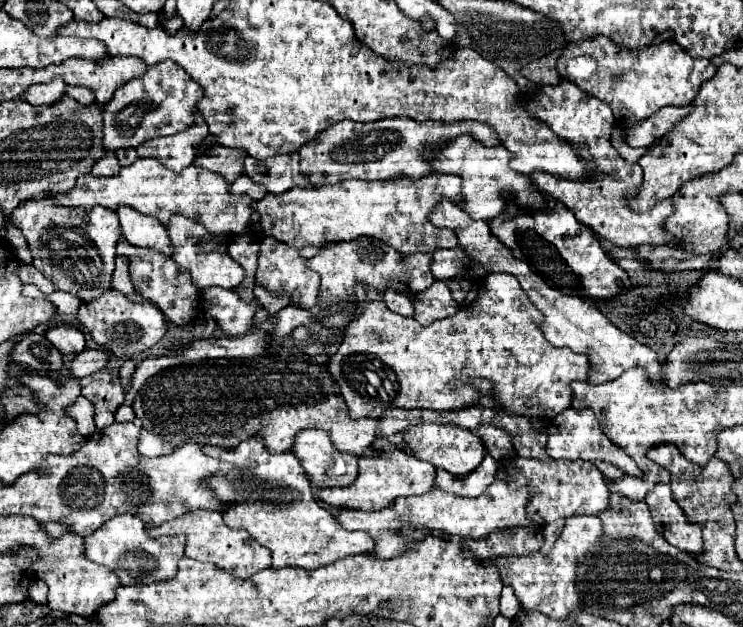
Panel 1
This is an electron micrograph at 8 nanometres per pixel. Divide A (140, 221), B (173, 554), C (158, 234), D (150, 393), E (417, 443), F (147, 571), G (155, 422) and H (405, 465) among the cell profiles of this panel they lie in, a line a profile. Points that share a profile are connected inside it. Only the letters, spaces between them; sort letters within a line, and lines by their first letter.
A C
B F
D G
E
H

